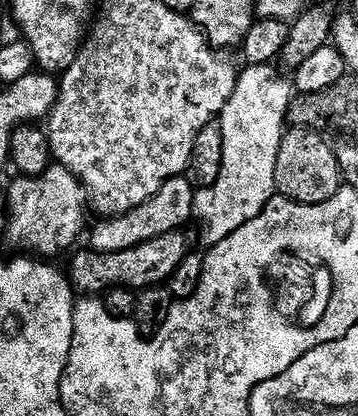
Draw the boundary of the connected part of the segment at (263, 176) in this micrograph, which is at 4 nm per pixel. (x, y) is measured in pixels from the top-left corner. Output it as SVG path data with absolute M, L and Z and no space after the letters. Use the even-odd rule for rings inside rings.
M273 64L248 65L239 72L236 89L226 102L219 116L220 127L223 131L223 157L221 169L226 171L221 175L220 183L240 183L240 193L232 193L228 187L216 195L216 201L202 205L202 209L210 209L212 213L202 215L205 224L200 233L204 235L205 246L211 247L225 238L220 233L232 234L254 220L275 198L277 192L276 158L279 147L288 125L290 104L294 100L293 84L277 73ZM222 223L222 227L218 227Z

